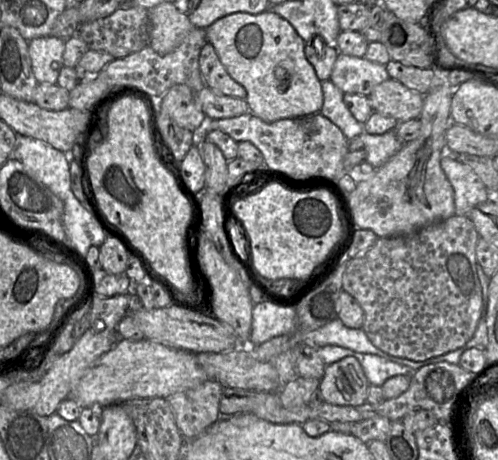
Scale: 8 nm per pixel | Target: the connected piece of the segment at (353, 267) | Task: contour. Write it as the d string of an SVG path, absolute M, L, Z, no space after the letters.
M453 215L447 220L428 225L412 234L378 238L370 249L351 260L343 275L343 290L353 296L362 307L364 311L362 329L365 331L371 343L380 350L393 356L418 362L441 356L463 347L473 337L482 312L482 287L476 267L476 246L479 238L480 235L469 217Z

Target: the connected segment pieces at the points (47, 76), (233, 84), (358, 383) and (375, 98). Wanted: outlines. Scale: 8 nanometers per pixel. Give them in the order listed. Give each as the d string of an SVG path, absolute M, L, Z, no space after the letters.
M47 35L28 41L32 72L38 83L56 84L63 67L65 40Z
M209 42L201 49L199 68L209 88L222 95L246 100L247 92L245 88L231 78Z
M348 356L325 367L318 389L327 403L360 406L367 402L369 386L358 360Z
M391 78L377 85L368 98L373 112L393 117L398 122L419 118L424 104L423 95Z

